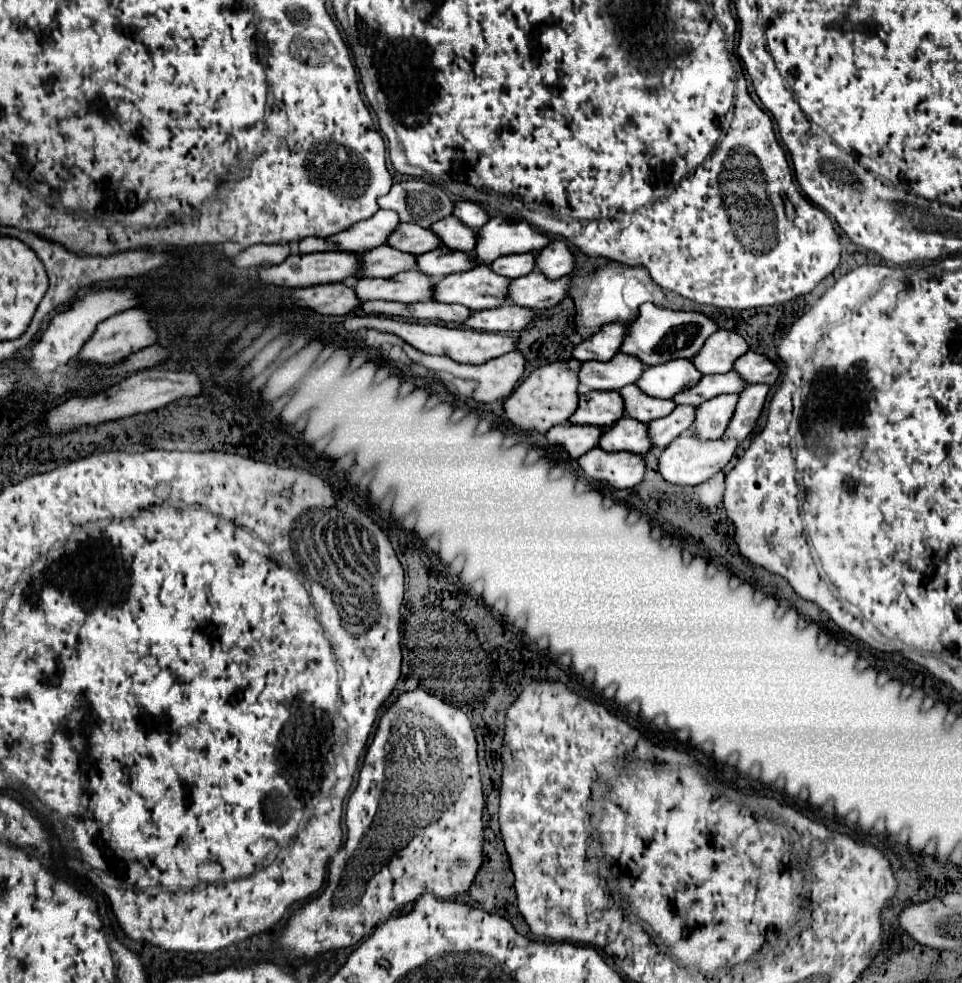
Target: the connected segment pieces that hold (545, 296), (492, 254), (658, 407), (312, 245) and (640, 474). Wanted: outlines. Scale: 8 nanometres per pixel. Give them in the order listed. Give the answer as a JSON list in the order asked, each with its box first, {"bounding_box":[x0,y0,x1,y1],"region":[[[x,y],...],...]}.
[{"bounding_box":[508,270,570,310],"region":[[[534,270],[518,280],[510,280],[508,300],[522,308],[548,310],[566,296],[568,284],[570,276],[564,276],[560,280],[546,280],[538,270]]]},{"bounding_box":[474,216,550,264],"region":[[[502,216],[490,218],[476,234],[476,248],[474,256],[478,264],[490,264],[498,256],[506,254],[520,254],[520,252],[538,252],[540,248],[532,246],[546,246],[550,238],[528,222],[508,222]]]},{"bounding_box":[620,384,674,424],"region":[[[628,384],[626,388],[622,388],[620,394],[624,396],[622,400],[624,400],[626,416],[630,416],[638,422],[644,422],[644,424],[652,422],[656,418],[664,418],[666,414],[670,414],[674,410],[672,400],[660,400],[660,398],[646,396],[634,384]]]},{"bounding_box":[298,210,398,254],"region":[[[380,210],[372,218],[358,222],[350,226],[348,230],[334,234],[330,238],[304,238],[298,242],[300,254],[312,254],[312,252],[326,252],[326,250],[340,250],[340,252],[352,252],[362,254],[370,248],[376,248],[380,244],[386,244],[386,238],[390,232],[398,226],[398,216],[390,210]]]},{"bounding_box":[578,448,644,488],"region":[[[592,448],[592,452],[578,458],[578,464],[592,480],[608,482],[614,488],[632,488],[644,478],[644,460],[630,452]]]}]

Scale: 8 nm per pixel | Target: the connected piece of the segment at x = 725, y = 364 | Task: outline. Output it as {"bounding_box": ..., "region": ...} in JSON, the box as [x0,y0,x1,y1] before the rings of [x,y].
{"bounding_box":[692,330,748,374],"region":[[[718,330],[706,340],[698,356],[694,356],[692,364],[698,368],[700,374],[726,374],[732,370],[732,364],[738,356],[748,352],[746,340],[728,330]]]}

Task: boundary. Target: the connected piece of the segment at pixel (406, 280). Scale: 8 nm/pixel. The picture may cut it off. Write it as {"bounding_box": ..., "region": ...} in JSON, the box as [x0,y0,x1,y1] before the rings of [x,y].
{"bounding_box":[354,270,434,304],"region":[[[418,270],[400,272],[392,278],[360,278],[354,292],[364,304],[366,300],[392,300],[392,302],[424,302],[432,300],[434,282]]]}

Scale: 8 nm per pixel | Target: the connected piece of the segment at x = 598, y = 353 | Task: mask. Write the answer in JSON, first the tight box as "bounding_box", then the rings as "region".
{"bounding_box":[572,324,626,362],"region":[[[606,324],[594,336],[590,336],[588,340],[574,346],[572,358],[580,360],[580,362],[582,360],[608,362],[620,350],[624,334],[626,334],[624,324]]]}

